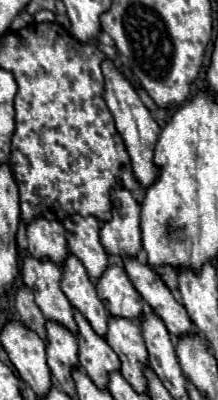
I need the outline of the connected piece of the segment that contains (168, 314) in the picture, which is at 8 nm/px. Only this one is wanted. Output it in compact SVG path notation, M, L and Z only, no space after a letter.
M124 258L124 270L130 276L138 294L152 306L152 310L164 320L166 328L174 336L184 336L192 330L192 322L186 308L172 296L170 288L154 272L150 264L138 262L138 258Z

